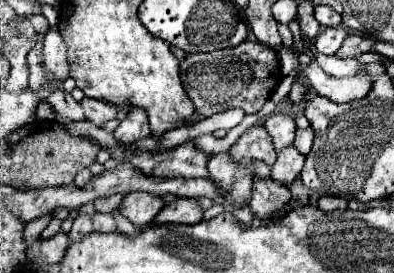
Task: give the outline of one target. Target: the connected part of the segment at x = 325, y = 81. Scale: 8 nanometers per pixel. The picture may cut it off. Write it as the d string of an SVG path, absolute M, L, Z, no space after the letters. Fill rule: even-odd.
M313 60L309 66L303 68L305 82L321 96L333 100L333 102L353 102L361 100L371 90L371 78L369 76L349 76L349 78L335 78L321 70L321 66Z

